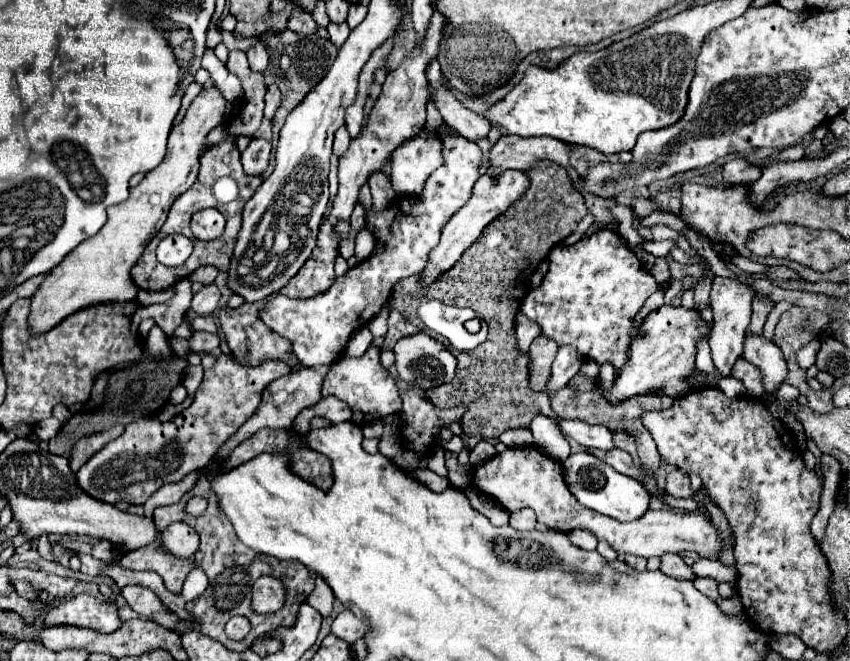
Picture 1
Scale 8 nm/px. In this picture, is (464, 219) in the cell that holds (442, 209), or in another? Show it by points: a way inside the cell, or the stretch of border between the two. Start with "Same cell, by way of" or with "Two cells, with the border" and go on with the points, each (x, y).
Two cells, with the border (420, 275), (427, 267), (431, 250), (440, 242), (443, 226), (447, 224), (455, 212), (458, 212), (467, 204), (472, 196), (473, 186), (480, 177)

